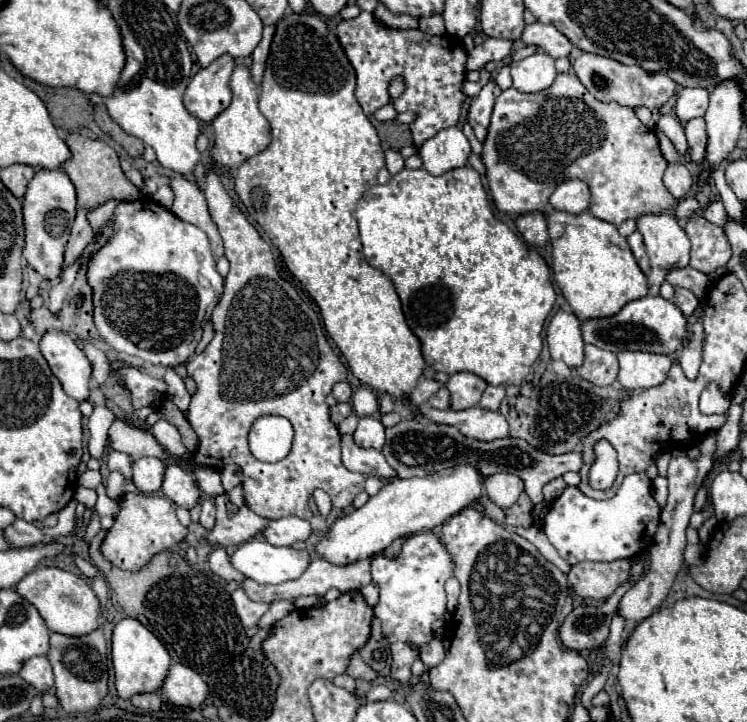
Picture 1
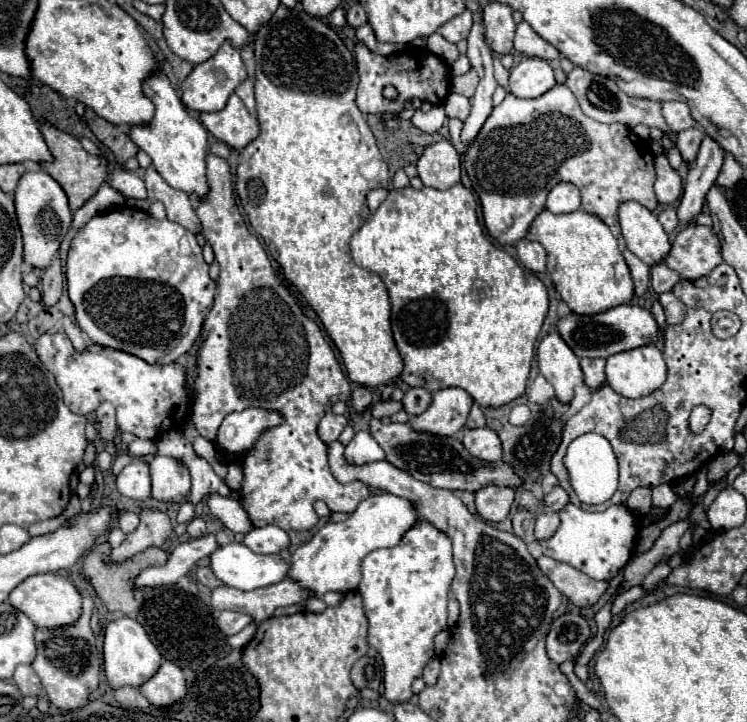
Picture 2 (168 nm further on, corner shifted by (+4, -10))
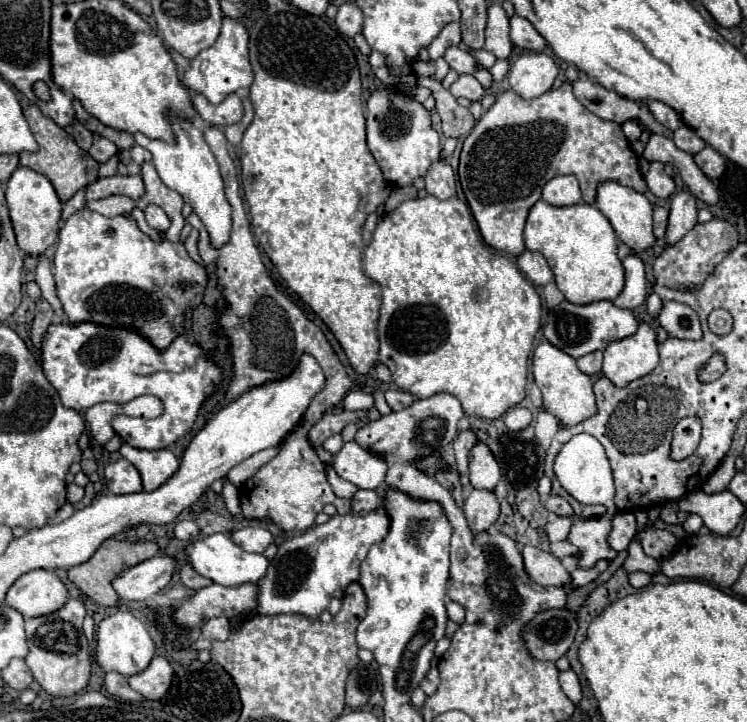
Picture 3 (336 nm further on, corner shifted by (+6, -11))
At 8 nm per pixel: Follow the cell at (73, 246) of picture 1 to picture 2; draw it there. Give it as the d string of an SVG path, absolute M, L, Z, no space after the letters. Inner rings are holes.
M54 259L52 265L44 271L42 277L42 303L54 305L58 303L62 291L64 291L64 273L62 273L62 261Z

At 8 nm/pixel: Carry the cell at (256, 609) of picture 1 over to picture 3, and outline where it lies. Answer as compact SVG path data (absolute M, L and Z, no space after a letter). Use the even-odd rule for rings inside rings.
M210 618L202 626L202 632L200 632L198 640L194 640L190 644L190 648L194 648L194 650L210 650L214 640L226 640L228 634L230 634L228 618Z

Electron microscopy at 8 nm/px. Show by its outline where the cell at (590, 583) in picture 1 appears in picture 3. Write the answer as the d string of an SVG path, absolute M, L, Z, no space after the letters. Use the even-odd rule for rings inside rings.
M524 546L522 548L522 558L524 558L524 568L530 580L542 586L564 586L570 582L570 574L562 566L558 558L554 558L548 552L542 552L540 548L534 546Z

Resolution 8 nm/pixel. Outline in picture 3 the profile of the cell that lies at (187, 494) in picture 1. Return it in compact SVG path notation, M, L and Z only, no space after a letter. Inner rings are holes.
M122 444L120 454L136 466L142 476L142 486L146 492L162 486L176 470L178 460L170 450L138 450L128 444Z

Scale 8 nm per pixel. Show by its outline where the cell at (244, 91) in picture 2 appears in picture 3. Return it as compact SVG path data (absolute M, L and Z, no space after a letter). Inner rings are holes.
M242 98L242 100L244 100L244 116L242 116L242 120L240 120L236 126L228 126L228 128L226 128L226 138L228 138L228 142L230 142L232 146L238 146L238 144L240 144L244 130L250 126L250 122L252 122L252 118L254 118L254 110L252 110L250 100L248 100L248 98Z

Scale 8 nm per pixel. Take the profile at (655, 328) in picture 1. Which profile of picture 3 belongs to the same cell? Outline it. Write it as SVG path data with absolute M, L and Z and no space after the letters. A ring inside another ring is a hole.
M564 300L554 310L548 312L548 318L544 324L544 336L552 346L560 348L562 352L570 354L572 358L580 358L594 350L604 350L614 340L632 336L636 332L636 328L638 328L638 320L634 318L634 314L626 312L622 308L616 308L608 300L600 300L600 302L592 302L592 304L584 304L584 306Z

